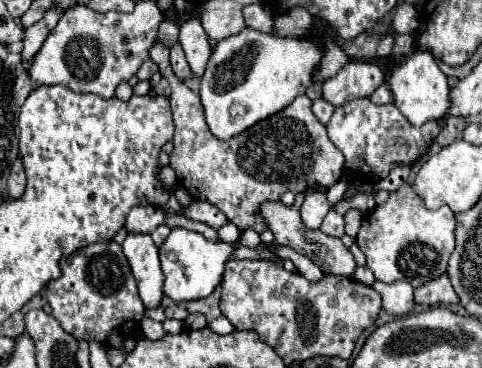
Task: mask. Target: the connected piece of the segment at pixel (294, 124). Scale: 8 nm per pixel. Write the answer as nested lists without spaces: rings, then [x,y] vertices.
[[[156,42],[150,50],[150,58],[158,64],[160,74],[170,82],[172,114],[174,114],[174,150],[170,154],[170,166],[176,170],[178,182],[196,200],[206,200],[226,214],[226,218],[238,226],[238,230],[266,230],[266,220],[258,216],[258,204],[266,200],[280,200],[288,190],[294,194],[318,188],[316,168],[320,166],[320,188],[330,188],[342,176],[344,156],[330,142],[326,128],[316,120],[308,96],[298,96],[288,108],[278,114],[250,126],[242,134],[222,142],[214,138],[204,120],[200,96],[186,88],[170,68],[168,48]]]

